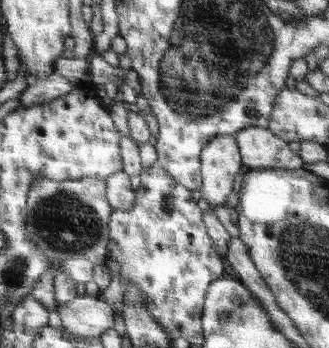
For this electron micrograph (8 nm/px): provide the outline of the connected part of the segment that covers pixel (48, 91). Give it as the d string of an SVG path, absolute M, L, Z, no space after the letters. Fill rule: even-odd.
M54 72L40 78L35 83L28 85L20 94L20 106L30 106L50 102L72 89L72 83L68 77Z

